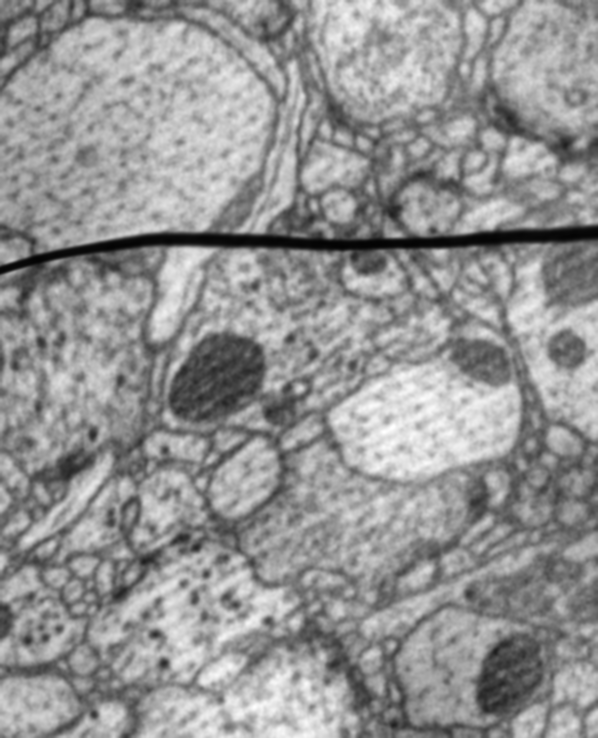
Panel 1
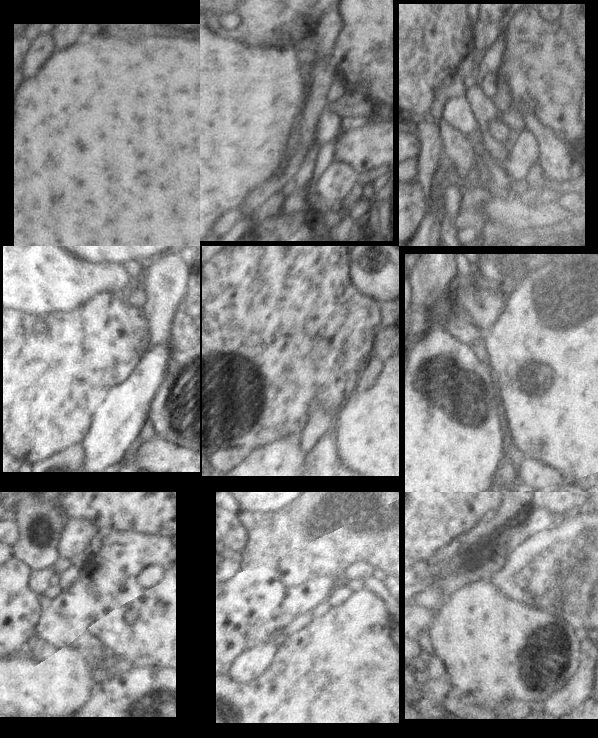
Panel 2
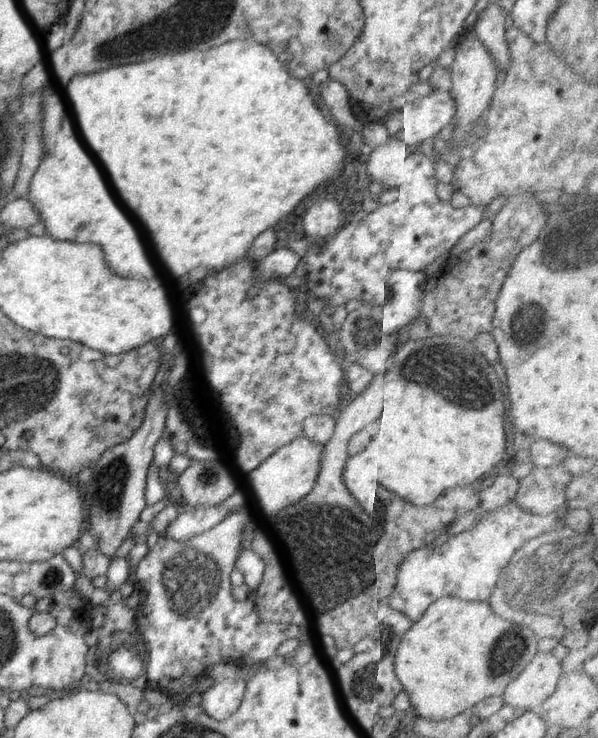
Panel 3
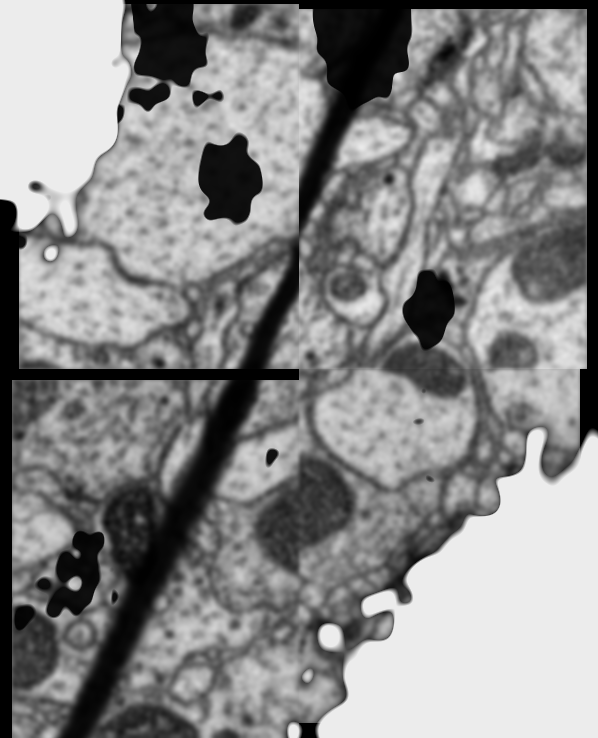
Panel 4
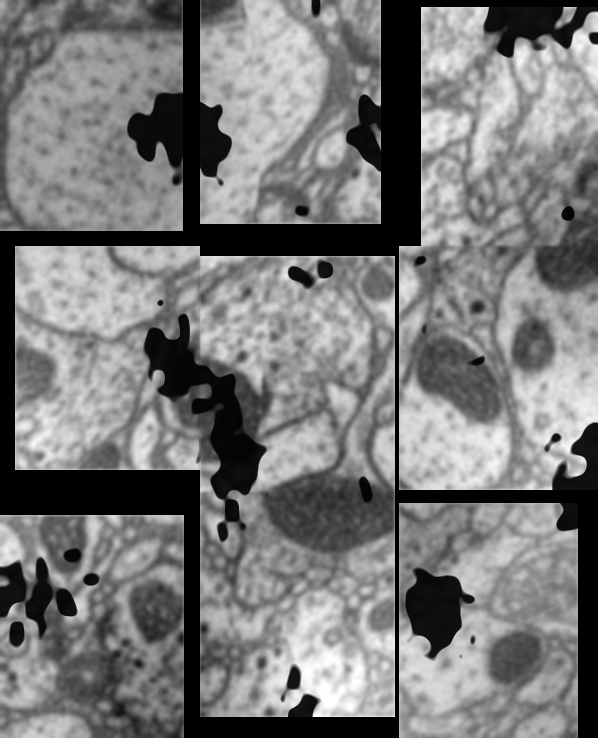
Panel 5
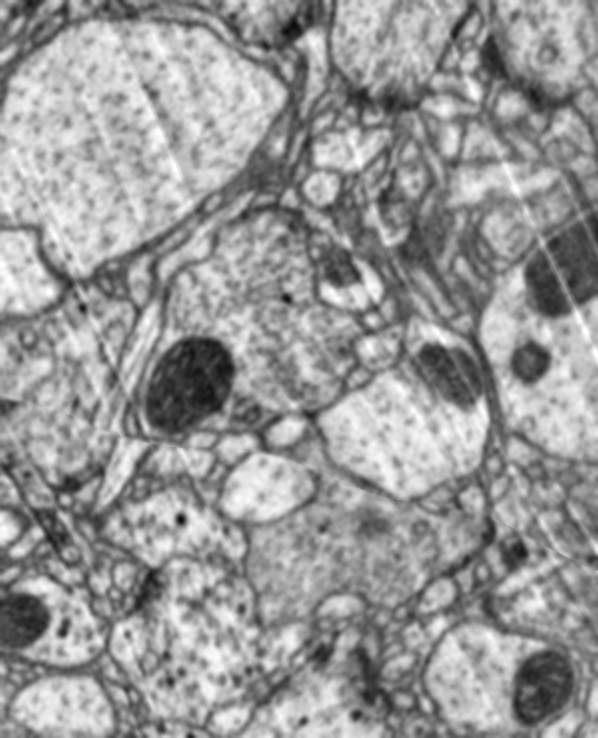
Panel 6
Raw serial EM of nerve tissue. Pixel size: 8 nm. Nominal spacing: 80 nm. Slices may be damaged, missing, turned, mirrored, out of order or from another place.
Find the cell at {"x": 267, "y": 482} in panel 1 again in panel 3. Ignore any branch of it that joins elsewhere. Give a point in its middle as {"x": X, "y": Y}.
{"x": 289, "y": 474}

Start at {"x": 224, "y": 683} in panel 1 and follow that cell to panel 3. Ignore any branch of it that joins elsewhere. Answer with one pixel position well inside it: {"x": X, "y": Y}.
{"x": 221, "y": 700}

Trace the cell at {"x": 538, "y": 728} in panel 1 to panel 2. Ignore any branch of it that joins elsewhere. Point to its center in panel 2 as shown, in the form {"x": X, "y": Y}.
{"x": 580, "y": 688}

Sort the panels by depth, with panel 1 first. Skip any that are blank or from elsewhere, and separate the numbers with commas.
1, 6, 2, 4, 5, 3

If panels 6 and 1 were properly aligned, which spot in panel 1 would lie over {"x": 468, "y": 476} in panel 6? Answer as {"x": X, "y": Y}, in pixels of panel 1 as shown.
{"x": 496, "y": 465}

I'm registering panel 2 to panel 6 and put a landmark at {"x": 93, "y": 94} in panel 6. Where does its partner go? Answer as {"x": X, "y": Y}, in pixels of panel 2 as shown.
{"x": 96, "y": 113}

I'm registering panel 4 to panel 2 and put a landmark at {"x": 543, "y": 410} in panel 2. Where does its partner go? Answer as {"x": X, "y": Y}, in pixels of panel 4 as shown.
{"x": 522, "y": 373}

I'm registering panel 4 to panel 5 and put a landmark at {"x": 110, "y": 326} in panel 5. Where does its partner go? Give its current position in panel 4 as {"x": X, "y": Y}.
{"x": 134, "y": 339}

